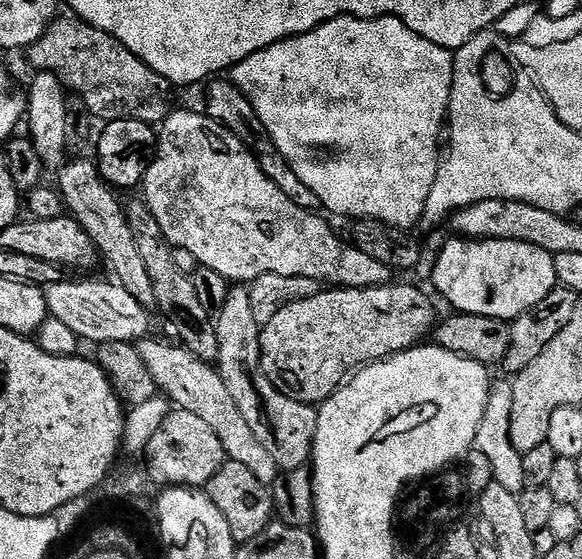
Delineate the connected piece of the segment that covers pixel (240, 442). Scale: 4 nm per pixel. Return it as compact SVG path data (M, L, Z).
M141 340L138 348L142 363L146 363L146 367L150 367L150 375L154 375L157 390L175 408L185 409L198 415L198 419L203 419L214 430L214 435L218 435L227 460L242 463L242 467L247 467L262 484L271 487L282 470L274 463L274 455L270 455L268 448L260 442L260 434L252 430L250 417L240 410L241 402L233 390L233 394L228 390L229 382L221 377L219 368L198 359L198 355L194 355L179 343L167 345L164 341L152 340Z

